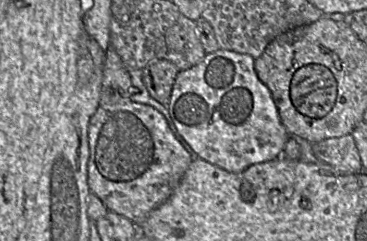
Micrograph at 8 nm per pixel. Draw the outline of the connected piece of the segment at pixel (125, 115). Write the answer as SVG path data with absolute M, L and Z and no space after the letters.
M125 102L99 106L88 126L88 186L110 211L140 225L175 191L193 158L155 108Z

